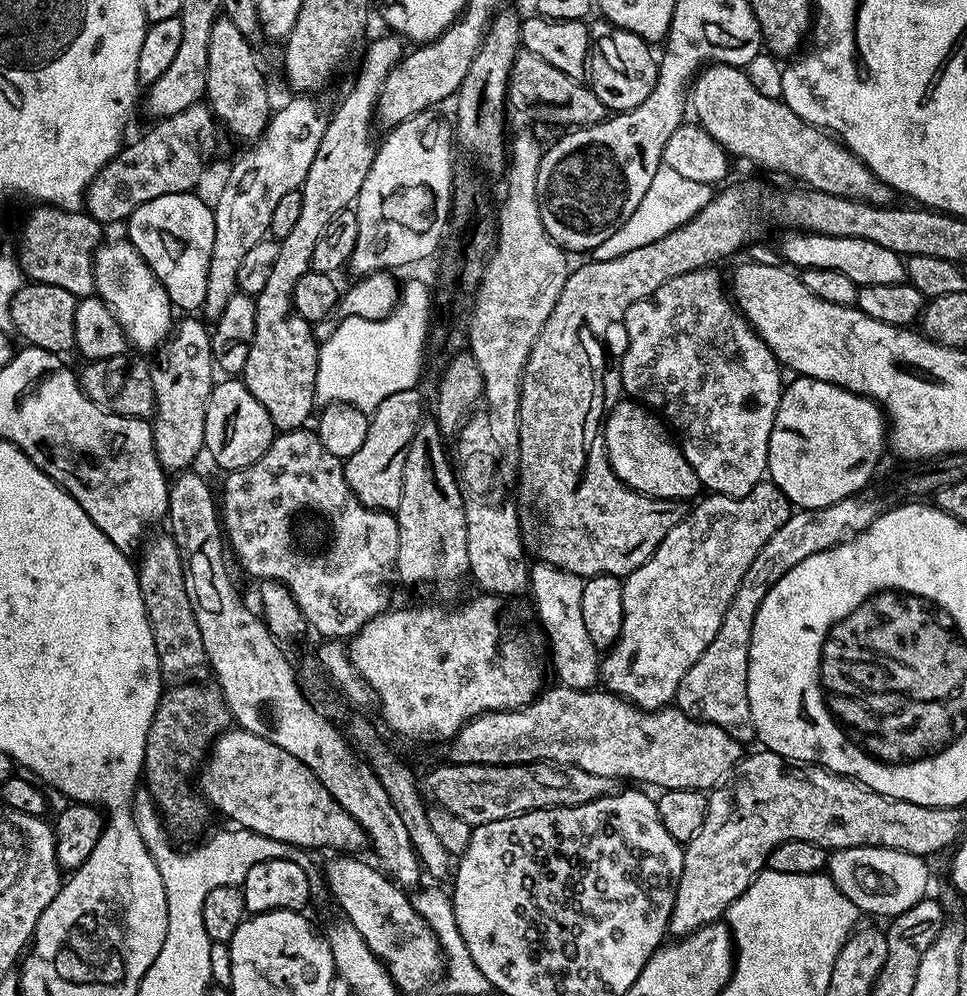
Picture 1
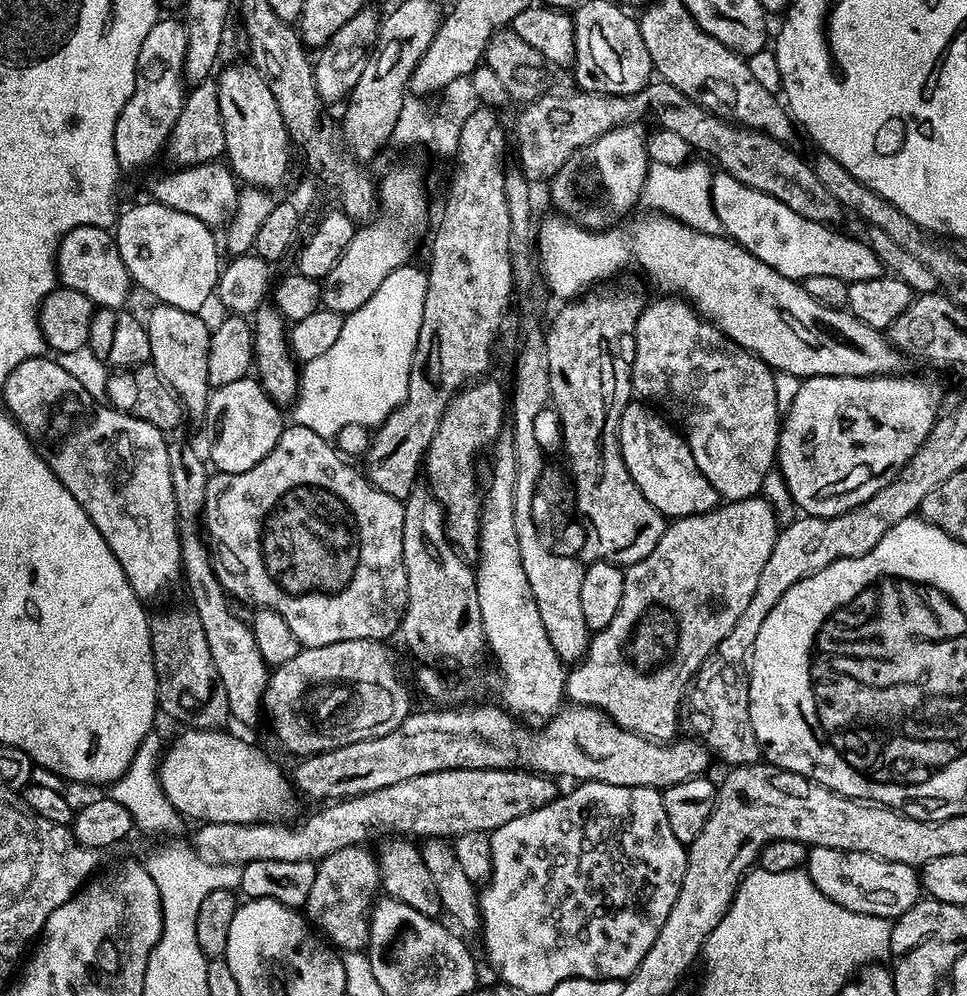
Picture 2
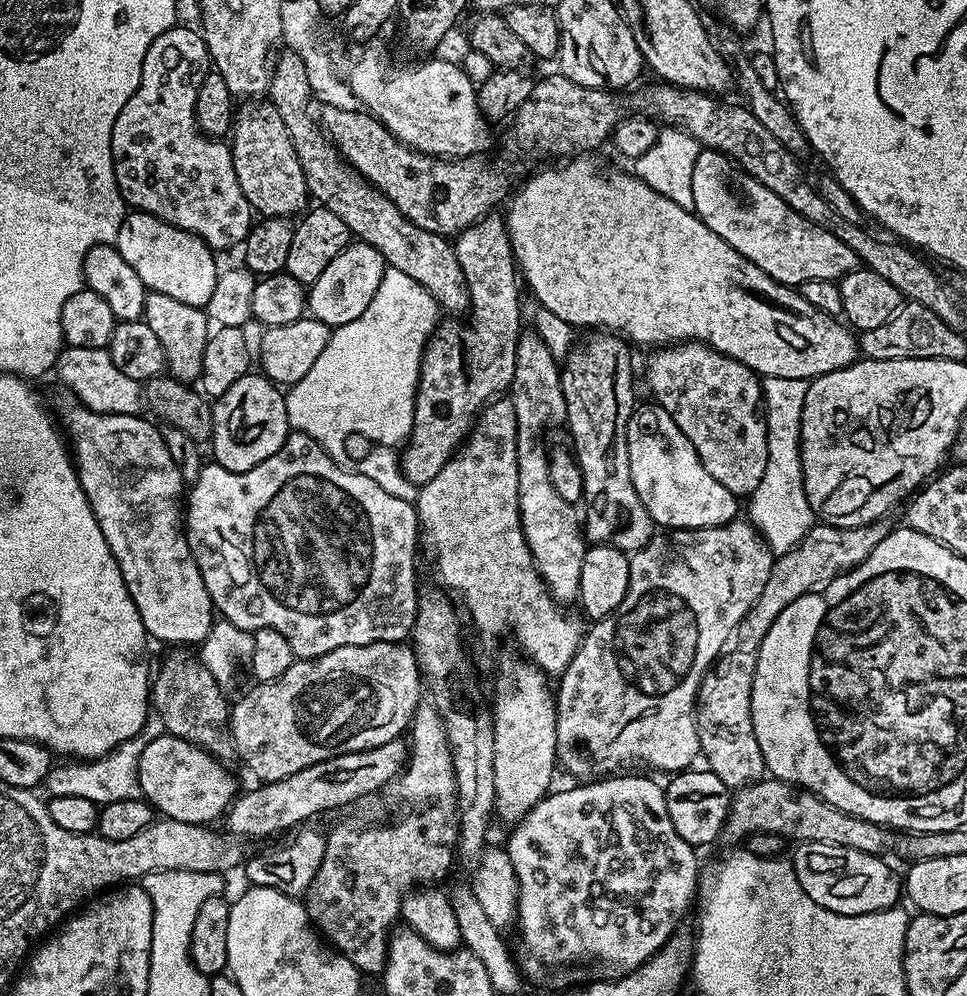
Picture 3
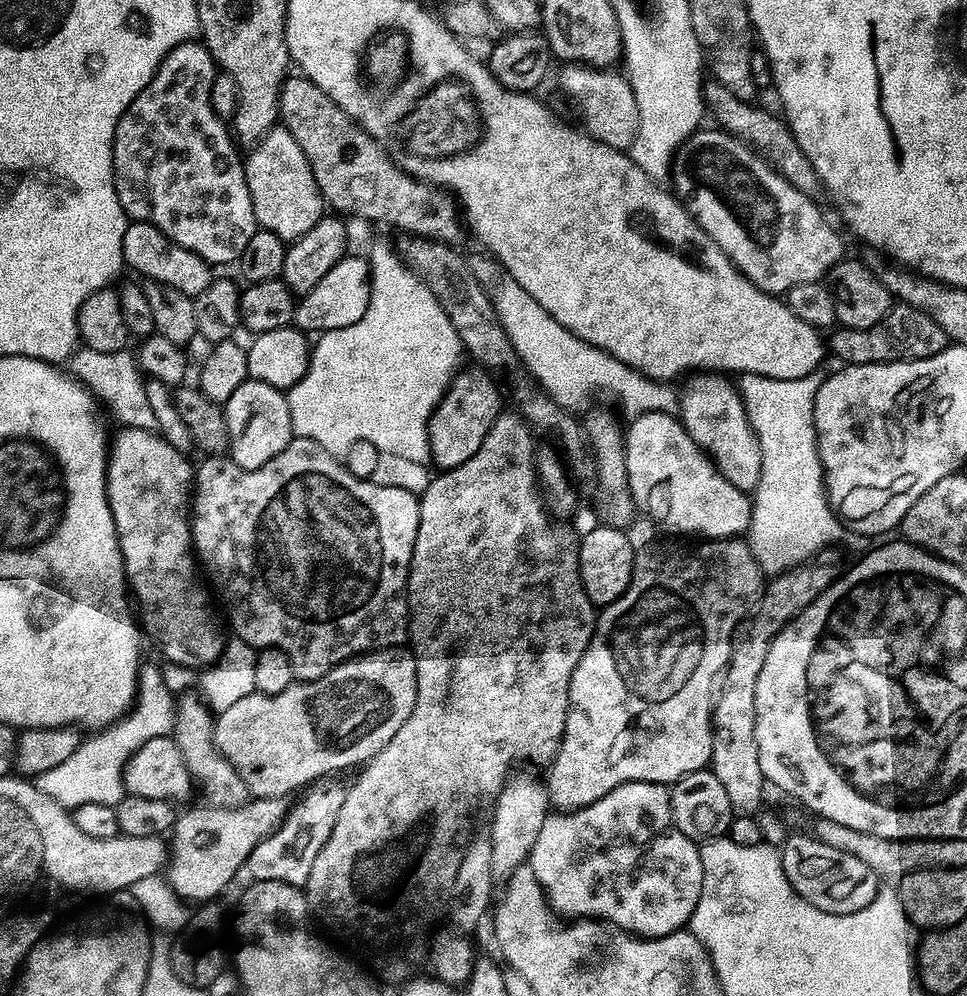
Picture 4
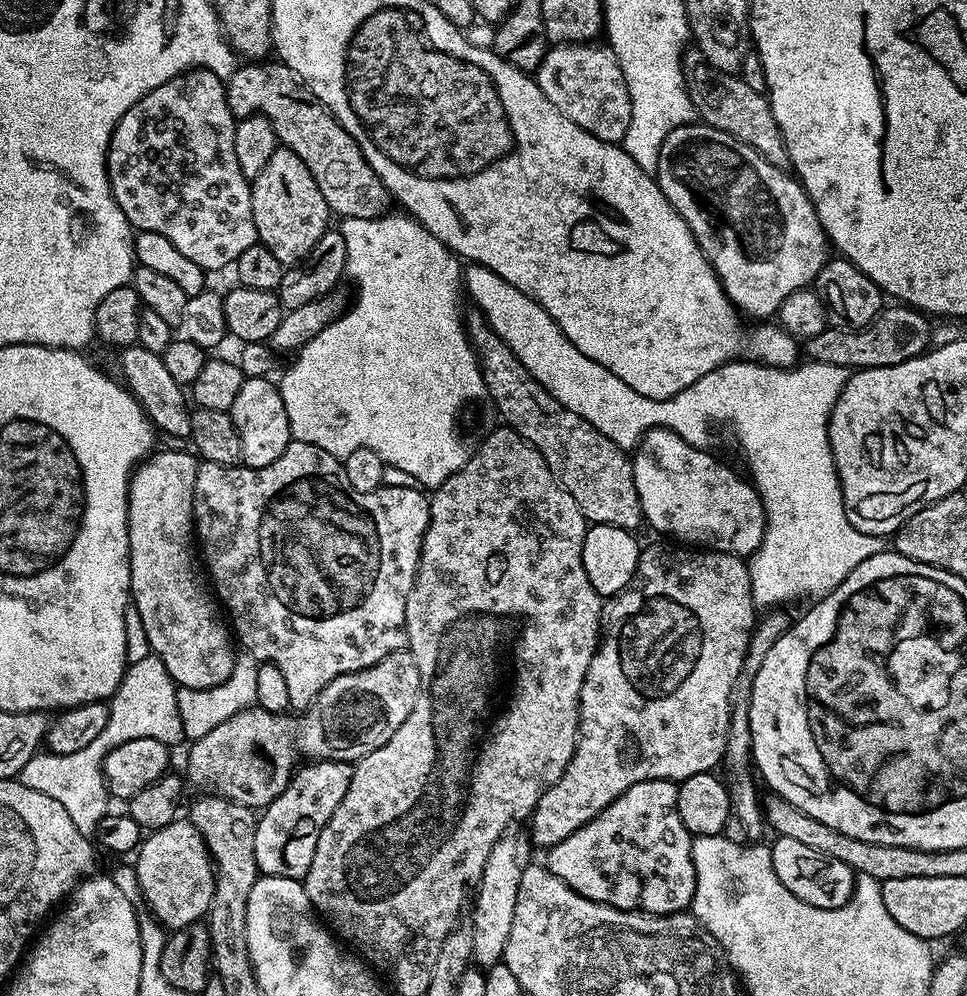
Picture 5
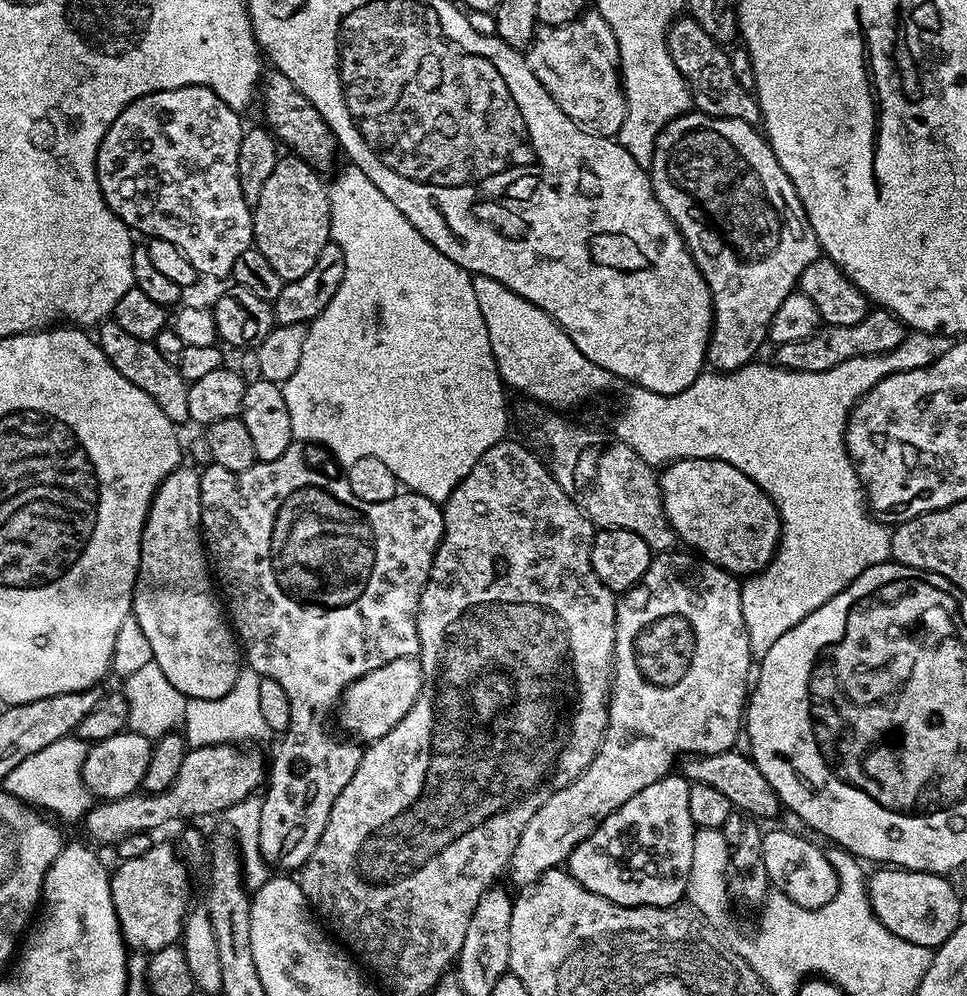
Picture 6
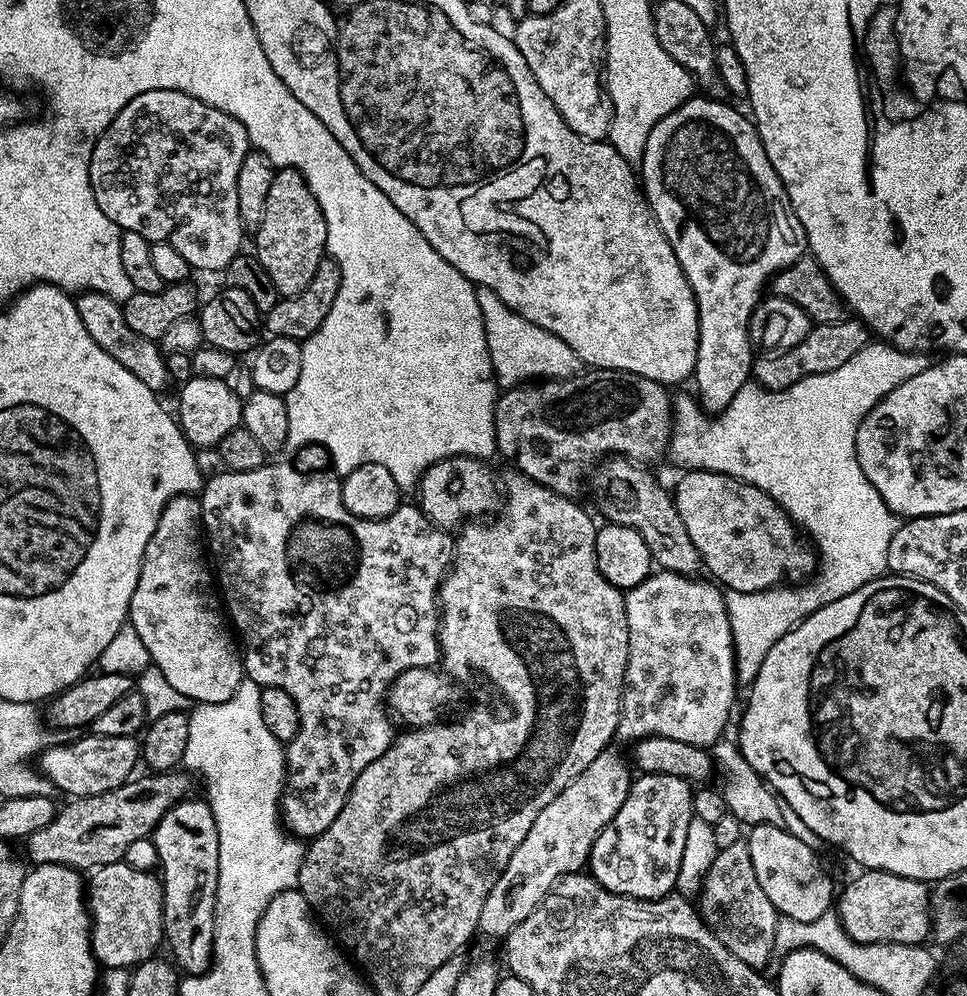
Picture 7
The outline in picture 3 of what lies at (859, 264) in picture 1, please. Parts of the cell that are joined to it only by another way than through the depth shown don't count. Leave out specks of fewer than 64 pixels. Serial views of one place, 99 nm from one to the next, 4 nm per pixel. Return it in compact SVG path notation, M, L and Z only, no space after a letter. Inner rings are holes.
M701 147L698 158L694 162L692 177L694 178L694 211L700 217L701 222L710 226L710 230L714 230L714 234L718 234L718 238L722 238L722 242L734 246L734 250L738 250L738 254L742 254L750 262L754 262L754 266L758 266L758 270L762 270L772 280L777 280L779 284L798 286L810 278L839 282L845 274L858 267L854 250L850 250L850 246L846 246L846 242L834 238L834 234L830 230L826 230L822 226L802 218L802 214L790 210L790 206L786 206L786 202L782 202L782 198L778 198L778 194L774 194L774 190L766 190L766 186L762 186L762 182L758 182L750 174L746 174L746 170L742 170L736 165L736 161L731 160L726 154L716 152L713 148Z

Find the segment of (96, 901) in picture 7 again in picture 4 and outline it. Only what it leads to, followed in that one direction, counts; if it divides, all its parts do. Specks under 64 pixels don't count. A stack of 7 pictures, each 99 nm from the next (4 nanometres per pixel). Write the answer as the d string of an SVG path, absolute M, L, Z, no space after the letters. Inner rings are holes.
M283 796L252 798L237 808L199 806L179 813L170 833L170 855L166 879L185 901L208 902L247 865L250 854L283 822L290 807ZM172 839L172 840L171 840Z

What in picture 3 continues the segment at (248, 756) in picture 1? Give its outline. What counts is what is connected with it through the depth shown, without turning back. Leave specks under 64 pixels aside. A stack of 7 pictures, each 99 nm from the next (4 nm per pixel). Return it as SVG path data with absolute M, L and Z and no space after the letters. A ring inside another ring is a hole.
M165 734L154 738L154 742L150 742L146 750L142 750L142 758L139 759L138 764L138 782L143 799L147 800L161 817L187 824L208 826L216 822L212 820L218 819L219 816L221 819L227 813L232 807L232 801L238 795L236 780L228 772L231 771L225 764L220 760L215 760L206 750L177 736Z

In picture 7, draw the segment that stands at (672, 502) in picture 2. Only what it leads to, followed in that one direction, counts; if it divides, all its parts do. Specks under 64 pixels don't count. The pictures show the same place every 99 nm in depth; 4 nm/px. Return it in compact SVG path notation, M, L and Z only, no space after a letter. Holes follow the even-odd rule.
M688 470L681 476L684 477L677 482L676 488L674 487L678 514L682 514L682 522L690 534L690 542L698 546L700 563L706 572L708 568L707 575L713 581L733 592L757 592L783 585L787 576L792 579L789 581L804 582L815 573L818 556L813 545L800 541L801 533L792 517L784 511L782 505L774 502L774 498L770 498L770 494L766 494L758 486L721 472Z

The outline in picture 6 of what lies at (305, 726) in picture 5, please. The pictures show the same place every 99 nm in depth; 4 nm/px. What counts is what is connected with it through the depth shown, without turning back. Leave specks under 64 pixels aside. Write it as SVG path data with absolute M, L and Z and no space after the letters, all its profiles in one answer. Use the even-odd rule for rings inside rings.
M417 657L394 658L394 662L378 666L378 670L372 670L344 690L338 705L338 720L340 716L341 726L349 732L345 733L357 741L371 742L382 738L410 714L423 685L424 675ZM235 743L189 747L182 758L182 767L178 769L178 778L174 778L165 792L137 790L132 795L117 800L93 803L83 817L84 828L89 836L87 839L93 845L115 846L122 838L135 832L151 833L152 828L172 824L175 820L188 820L192 815L223 813L230 805L259 793L266 780L266 760L258 753L247 752L244 748L247 747L237 746Z

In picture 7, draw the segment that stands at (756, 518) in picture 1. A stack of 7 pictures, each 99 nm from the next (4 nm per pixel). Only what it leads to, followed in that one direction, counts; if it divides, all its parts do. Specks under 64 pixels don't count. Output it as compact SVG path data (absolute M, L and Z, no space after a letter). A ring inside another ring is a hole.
M656 570L638 586L627 589L624 605L628 623L628 665L620 721L616 727L619 739L635 742L648 736L661 736L708 748L725 735L724 727L732 716L732 703L738 689L736 647L732 641L724 592L711 579L700 579ZM606 750L598 754L598 758L594 758L594 762L590 762L590 766L586 766L586 770L582 770L582 774L574 778L574 782L570 782L570 786L566 786L566 790L562 790L562 794L558 794L558 798L554 798L550 806L544 807L538 814L538 818L534 818L526 838L522 838L518 850L510 854L510 862L506 862L506 870L502 870L498 882L494 882L490 894L486 894L486 903L482 906L478 929L481 937L493 936L497 942L503 941L510 934L510 930L518 926L518 922L526 922L526 918L534 914L534 910L546 898L546 894L563 876L577 875L583 869L580 867L583 864L585 867L589 863L598 834L616 817L622 802L626 802L634 779L629 761L625 757L624 761L618 753L612 751Z

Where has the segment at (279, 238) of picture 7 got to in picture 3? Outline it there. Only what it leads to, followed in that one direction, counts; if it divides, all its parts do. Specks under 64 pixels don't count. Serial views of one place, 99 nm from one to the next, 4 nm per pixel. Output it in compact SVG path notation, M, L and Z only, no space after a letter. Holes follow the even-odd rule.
M270 102L245 104L248 105L237 116L235 113L230 128L230 147L234 158L234 174L238 174L238 186L242 186L242 194L246 194L246 202L253 213L261 217L295 217L305 211L310 197L306 178L302 174L302 162L298 162L298 154L294 154L294 142L290 142L290 130L286 130L282 114L278 114Z

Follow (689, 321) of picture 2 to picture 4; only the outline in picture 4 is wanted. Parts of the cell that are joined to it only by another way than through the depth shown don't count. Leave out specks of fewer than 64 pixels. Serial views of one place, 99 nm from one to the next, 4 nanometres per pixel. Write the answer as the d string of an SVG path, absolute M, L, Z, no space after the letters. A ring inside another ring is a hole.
M703 370L689 375L683 381L684 389L681 387L678 392L678 419L727 481L750 494L761 480L762 450L750 426L740 389L728 380L731 379L727 375Z

